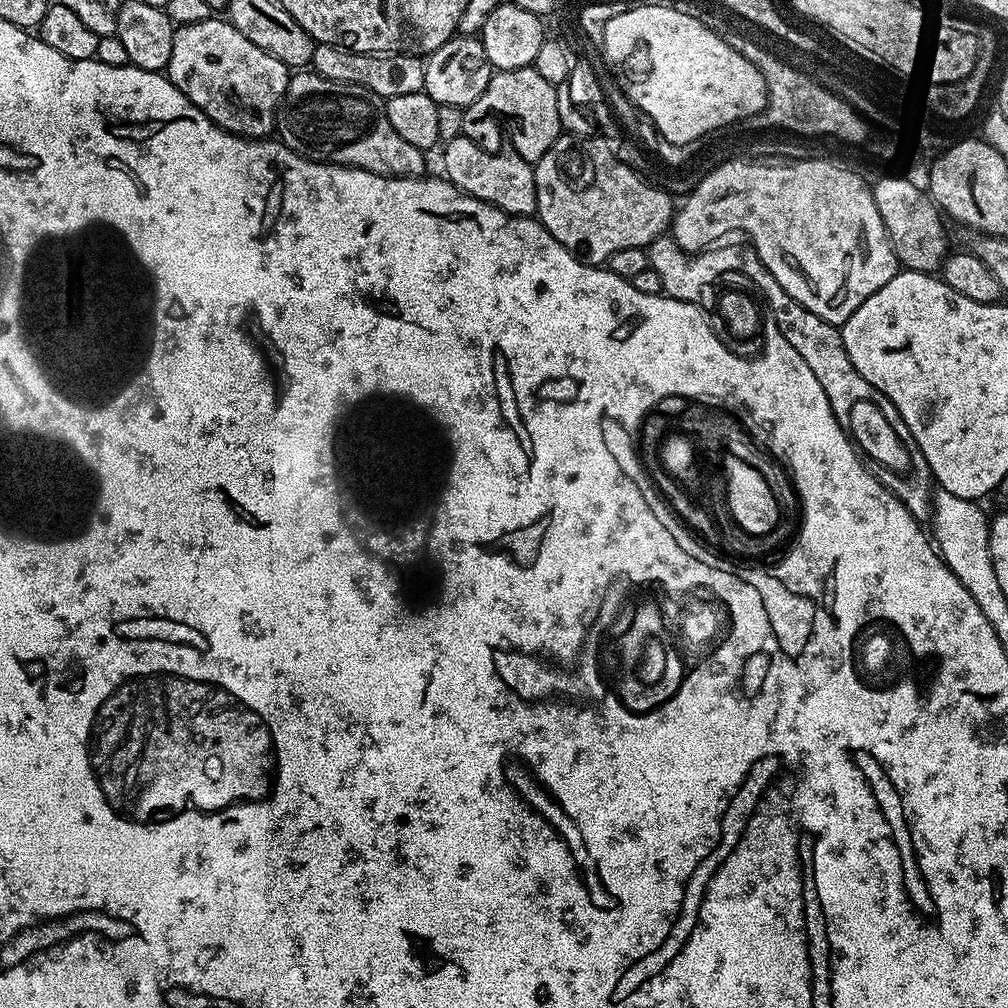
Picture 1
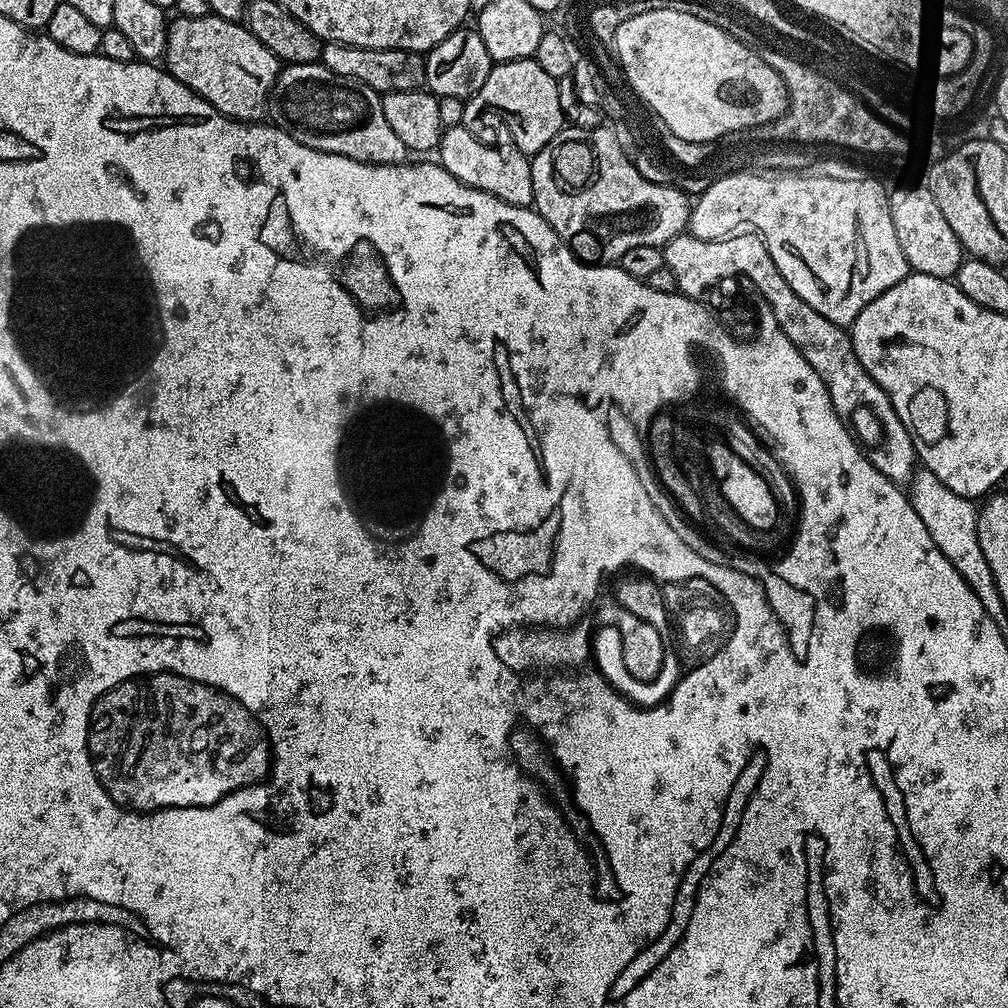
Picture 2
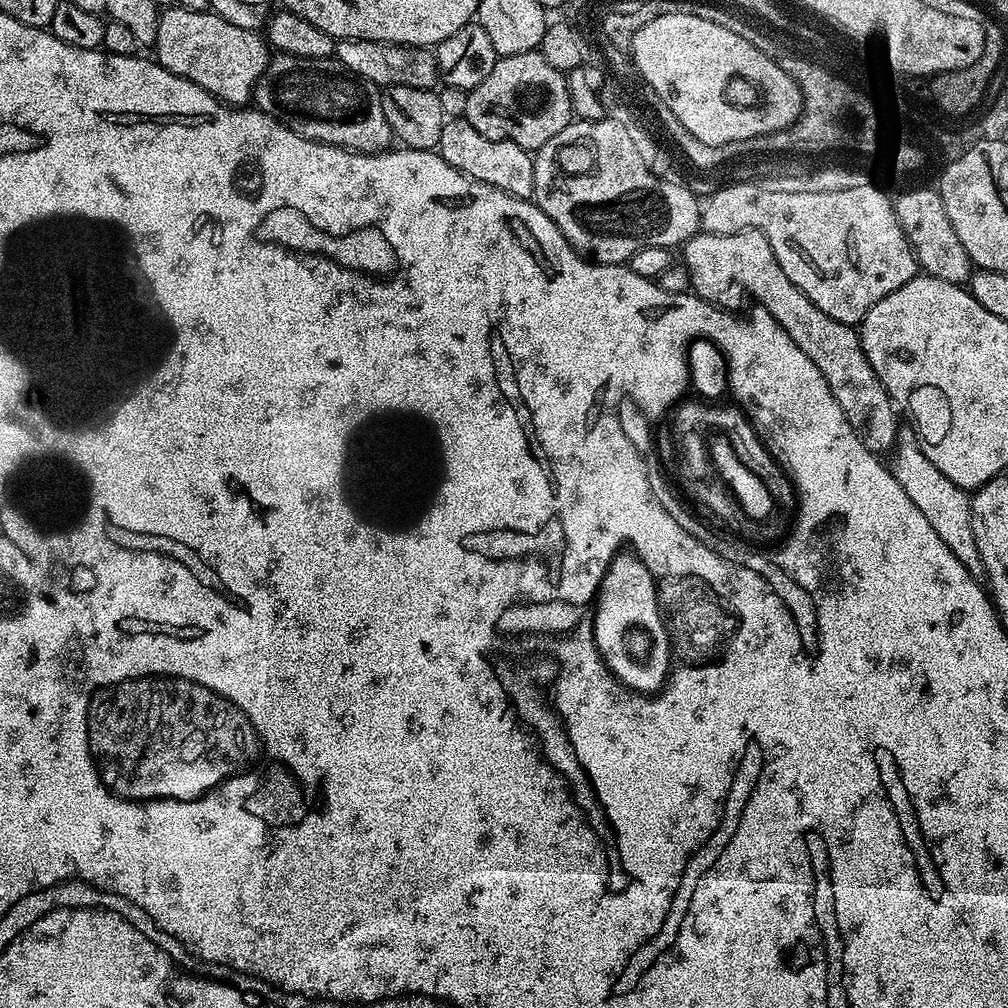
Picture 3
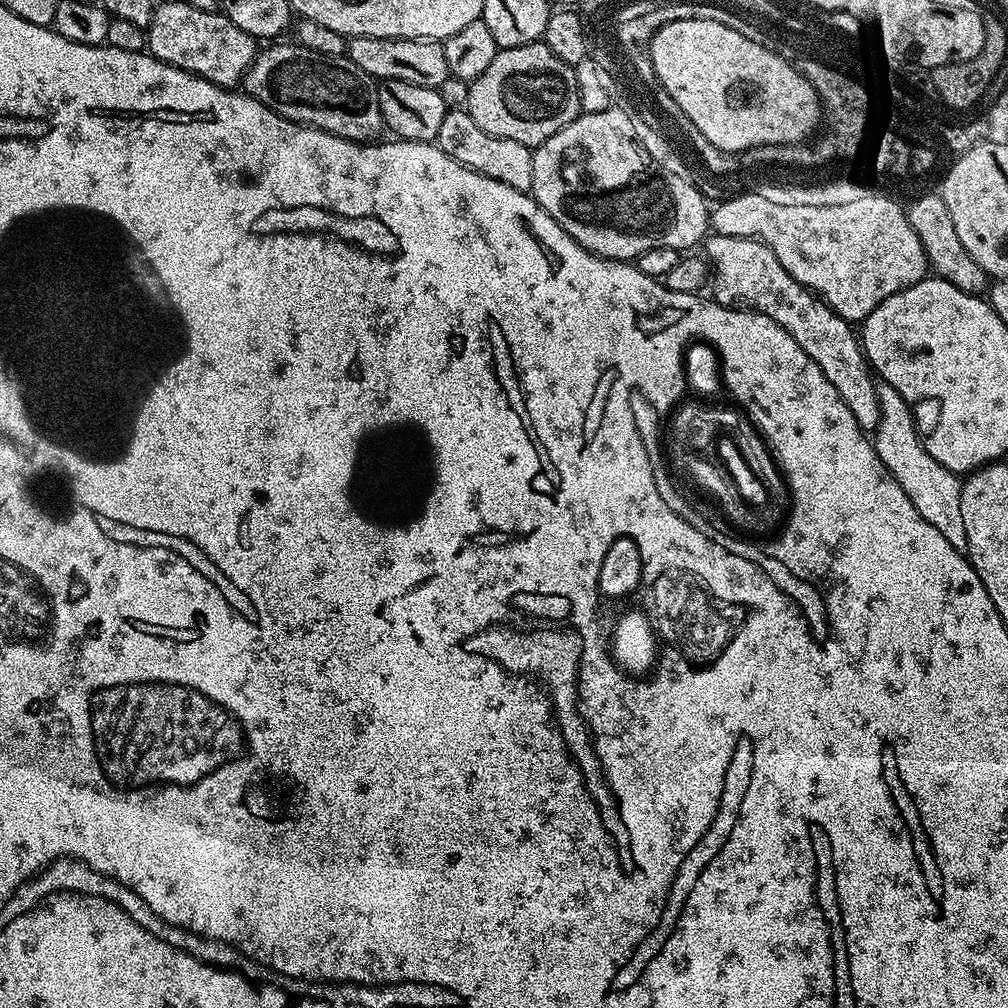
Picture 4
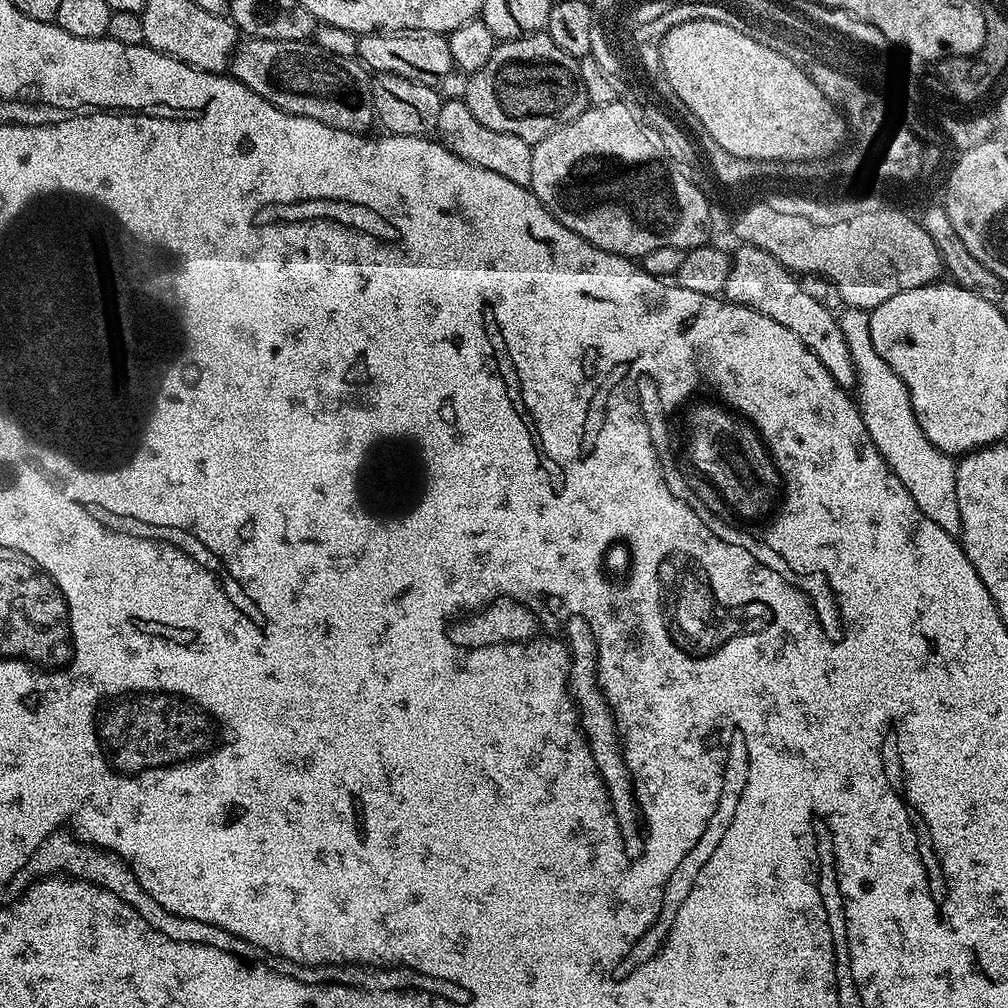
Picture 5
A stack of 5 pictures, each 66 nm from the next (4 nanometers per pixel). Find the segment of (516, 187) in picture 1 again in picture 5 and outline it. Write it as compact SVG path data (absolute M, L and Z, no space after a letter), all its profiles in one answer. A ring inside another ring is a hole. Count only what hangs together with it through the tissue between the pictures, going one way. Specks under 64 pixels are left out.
M444 100L441 103L435 135L439 143L458 158L474 166L482 166L482 170L494 170L494 174L502 174L502 178L510 178L510 182L531 185L534 174L533 145L514 134L502 134L498 130L490 130L490 126L482 126L482 122L470 114L470 106L463 100Z

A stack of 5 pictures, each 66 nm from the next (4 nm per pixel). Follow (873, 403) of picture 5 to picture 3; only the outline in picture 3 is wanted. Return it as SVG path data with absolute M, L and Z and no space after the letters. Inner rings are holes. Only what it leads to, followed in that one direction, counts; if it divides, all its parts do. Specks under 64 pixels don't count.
M904 426L897 431L896 443L890 452L891 456L890 467L894 478L898 486L906 490L910 502L914 502L918 510L922 510L926 522L934 526L938 538L942 538L942 542L950 546L950 554L954 554L954 558L958 558L958 562L962 562L962 566L966 566L966 570L970 570L972 576L983 577L984 567L982 558L978 554L978 542L974 542L972 502L969 493L965 489L954 486L954 482L950 482L950 478L946 478L946 474L942 474L942 470L938 470L938 466L934 466L934 462L930 462L926 454L922 454L920 442L916 439L916 433L911 427Z

